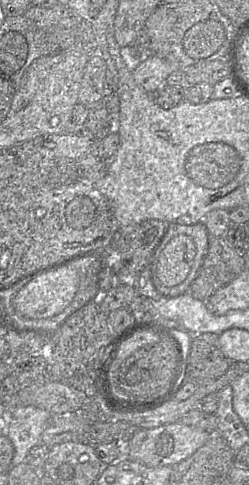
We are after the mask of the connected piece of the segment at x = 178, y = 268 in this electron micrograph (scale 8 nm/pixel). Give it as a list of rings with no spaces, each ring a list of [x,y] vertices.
[[[188,235],[173,237],[153,255],[152,281],[164,297],[189,292],[190,285],[198,274],[192,270],[195,255],[195,243]]]

